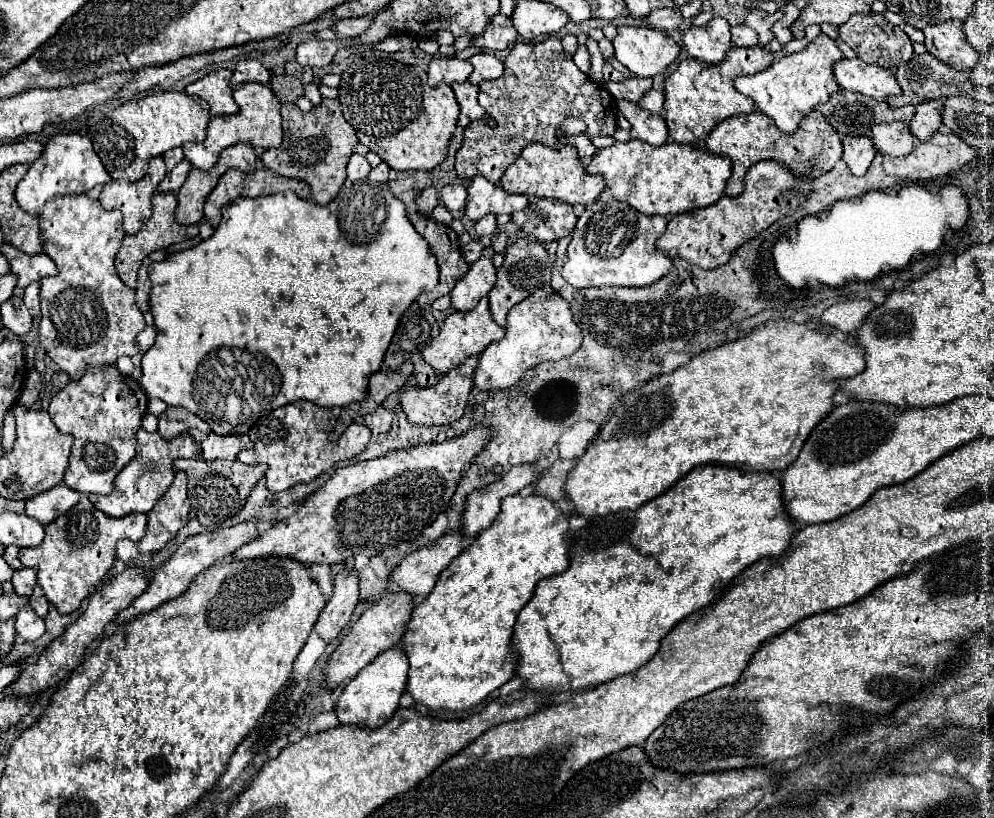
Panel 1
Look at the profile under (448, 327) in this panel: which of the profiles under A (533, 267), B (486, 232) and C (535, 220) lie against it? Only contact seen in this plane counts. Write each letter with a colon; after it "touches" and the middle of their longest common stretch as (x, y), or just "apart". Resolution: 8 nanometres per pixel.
A: touches (491, 313)
B: apart
C: apart

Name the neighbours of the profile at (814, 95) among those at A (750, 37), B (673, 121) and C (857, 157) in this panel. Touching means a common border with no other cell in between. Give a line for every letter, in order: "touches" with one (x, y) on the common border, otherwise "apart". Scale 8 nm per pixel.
A: apart
B: touches (747, 74)
C: apart

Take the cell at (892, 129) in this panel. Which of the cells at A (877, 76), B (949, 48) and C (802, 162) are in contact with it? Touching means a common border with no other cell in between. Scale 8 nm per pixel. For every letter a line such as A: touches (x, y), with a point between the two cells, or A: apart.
A: apart
B: apart
C: apart

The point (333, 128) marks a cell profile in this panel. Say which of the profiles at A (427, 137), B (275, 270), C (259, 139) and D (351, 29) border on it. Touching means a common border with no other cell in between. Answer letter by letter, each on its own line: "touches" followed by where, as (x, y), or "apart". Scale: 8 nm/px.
A: touches (346, 120)
B: touches (331, 200)
C: touches (282, 128)
D: apart

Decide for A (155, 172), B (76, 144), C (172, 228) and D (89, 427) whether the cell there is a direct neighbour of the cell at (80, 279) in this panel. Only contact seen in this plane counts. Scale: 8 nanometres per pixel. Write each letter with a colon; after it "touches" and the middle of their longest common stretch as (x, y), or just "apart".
A: touches (118, 210)
B: touches (60, 195)
C: touches (116, 267)
D: touches (92, 366)

